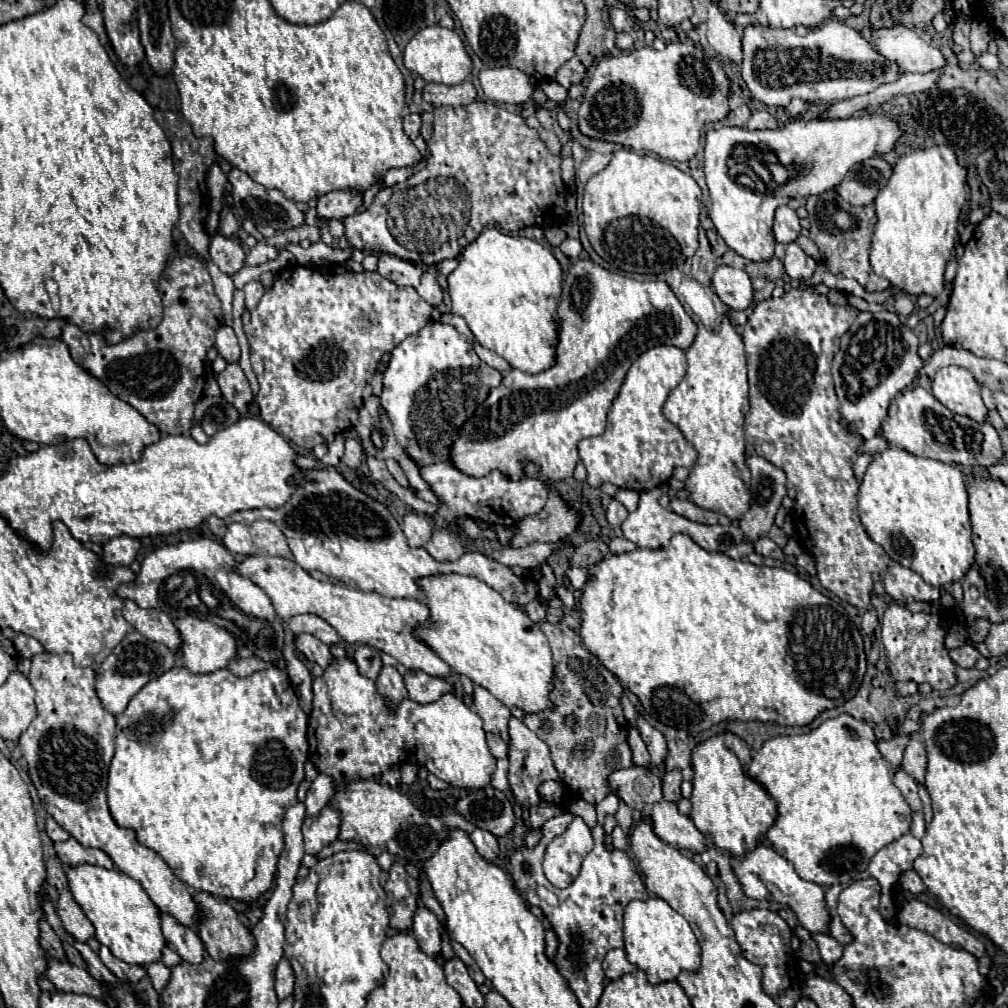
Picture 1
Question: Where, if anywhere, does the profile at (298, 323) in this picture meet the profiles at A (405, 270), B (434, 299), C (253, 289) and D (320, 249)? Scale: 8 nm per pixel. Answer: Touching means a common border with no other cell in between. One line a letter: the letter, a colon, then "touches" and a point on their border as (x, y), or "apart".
A: touches (394, 282)
B: touches (423, 299)
C: touches (258, 301)
D: touches (319, 265)

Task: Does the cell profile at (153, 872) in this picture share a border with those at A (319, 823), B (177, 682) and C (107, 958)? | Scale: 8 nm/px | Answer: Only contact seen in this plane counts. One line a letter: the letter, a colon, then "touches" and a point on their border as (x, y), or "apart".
A: apart
B: touches (132, 827)
C: apart

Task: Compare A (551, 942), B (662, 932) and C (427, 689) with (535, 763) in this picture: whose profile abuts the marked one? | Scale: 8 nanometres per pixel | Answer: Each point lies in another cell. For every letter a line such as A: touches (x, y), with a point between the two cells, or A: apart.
A: apart
B: apart
C: apart

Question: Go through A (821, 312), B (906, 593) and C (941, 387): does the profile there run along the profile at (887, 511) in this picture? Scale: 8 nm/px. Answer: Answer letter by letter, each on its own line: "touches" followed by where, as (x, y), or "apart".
A: touches (864, 528)
B: touches (916, 573)
C: apart

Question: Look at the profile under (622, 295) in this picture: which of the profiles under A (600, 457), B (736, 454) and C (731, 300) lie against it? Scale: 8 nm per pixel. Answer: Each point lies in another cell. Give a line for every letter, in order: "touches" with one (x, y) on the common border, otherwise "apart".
A: touches (618, 391)
B: touches (694, 337)
C: apart

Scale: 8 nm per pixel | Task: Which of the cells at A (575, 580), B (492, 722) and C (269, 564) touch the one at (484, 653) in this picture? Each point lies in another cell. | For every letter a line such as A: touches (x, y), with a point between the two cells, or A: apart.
A: apart
B: touches (493, 695)
C: touches (426, 643)

